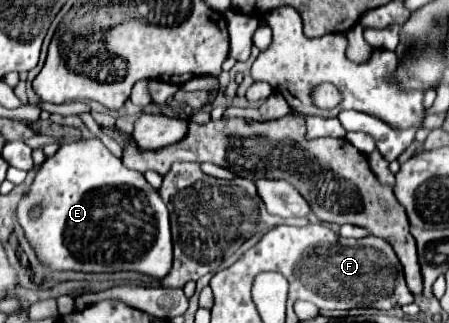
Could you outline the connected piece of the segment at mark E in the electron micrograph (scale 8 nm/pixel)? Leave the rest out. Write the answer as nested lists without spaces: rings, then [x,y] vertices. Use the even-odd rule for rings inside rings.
[[[81,139],[77,143],[61,145],[59,151],[39,169],[27,197],[19,203],[17,217],[41,263],[53,271],[139,271],[151,277],[165,277],[171,271],[173,241],[169,211],[161,195],[145,181],[141,173],[127,169],[121,159],[111,155],[99,139]],[[35,207],[39,207],[39,217],[31,215]]]

